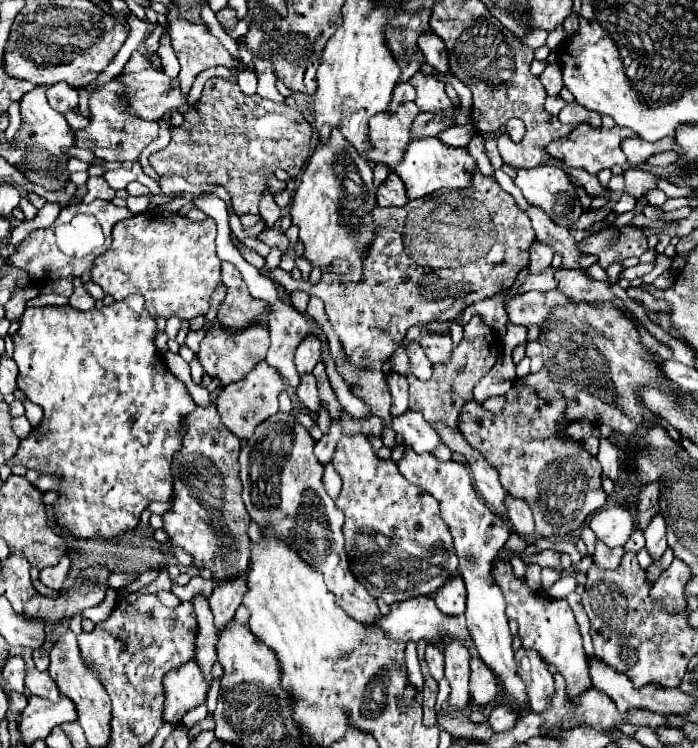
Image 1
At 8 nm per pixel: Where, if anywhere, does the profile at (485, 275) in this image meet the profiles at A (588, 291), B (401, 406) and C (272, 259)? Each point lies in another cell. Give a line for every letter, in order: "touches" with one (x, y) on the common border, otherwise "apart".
A: apart
B: touches (390, 394)
C: touches (271, 268)

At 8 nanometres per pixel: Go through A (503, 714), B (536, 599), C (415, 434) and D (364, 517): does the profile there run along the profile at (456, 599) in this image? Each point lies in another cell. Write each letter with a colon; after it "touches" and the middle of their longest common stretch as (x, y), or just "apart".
A: apart
B: apart
C: apart
D: touches (444, 584)

